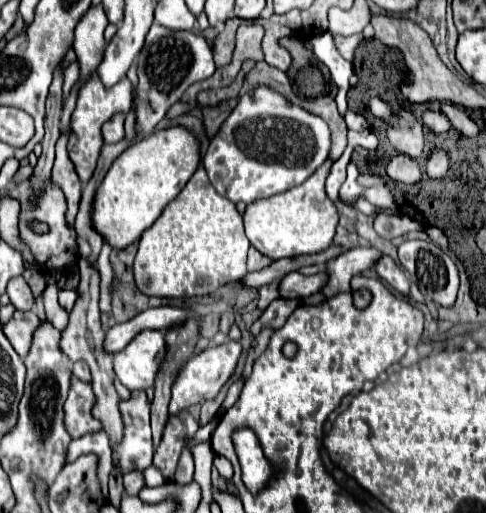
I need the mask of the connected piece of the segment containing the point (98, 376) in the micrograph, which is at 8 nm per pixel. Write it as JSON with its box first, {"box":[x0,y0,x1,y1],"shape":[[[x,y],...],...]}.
{"box":[62,259,124,447],"shape":[[[80,259],[78,261],[78,273],[80,273],[80,285],[78,285],[78,301],[70,313],[70,321],[66,331],[62,331],[62,351],[70,357],[72,363],[76,361],[84,361],[88,363],[90,371],[92,371],[92,389],[96,395],[96,403],[94,403],[94,417],[102,423],[106,435],[110,437],[110,445],[116,447],[122,437],[124,437],[124,423],[122,423],[122,415],[120,415],[120,395],[114,387],[116,381],[116,373],[112,367],[112,357],[104,353],[102,343],[104,343],[104,329],[100,323],[100,307],[98,307],[98,299],[100,299],[100,273],[98,267],[94,263],[90,263],[88,259]]]}

